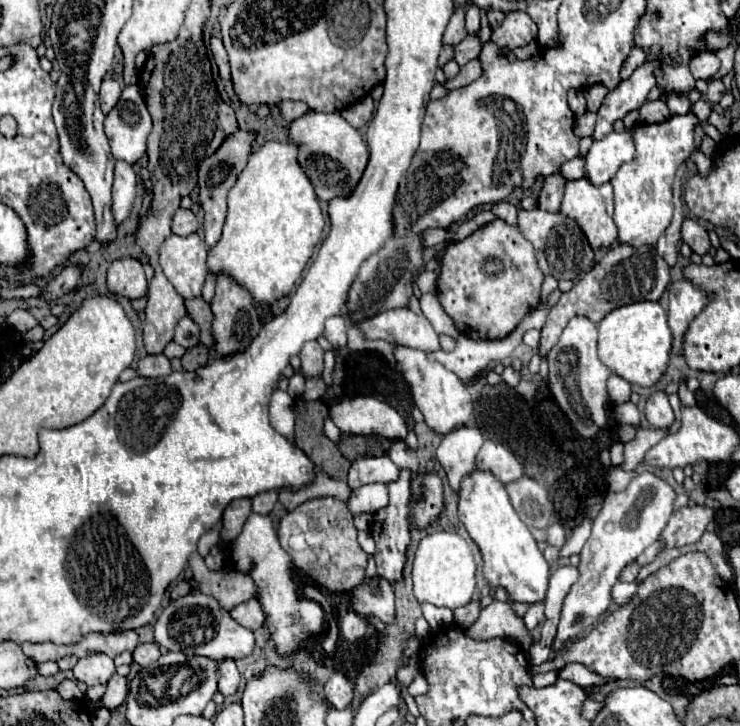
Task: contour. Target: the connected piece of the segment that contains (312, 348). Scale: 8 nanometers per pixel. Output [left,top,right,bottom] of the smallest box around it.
[299,340,323,378]

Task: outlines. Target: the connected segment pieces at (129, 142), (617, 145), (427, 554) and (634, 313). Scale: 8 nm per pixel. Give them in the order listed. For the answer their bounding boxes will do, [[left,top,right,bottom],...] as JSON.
[[105,84,151,164],[585,132,635,186],[413,530,477,610],[599,302,673,388]]

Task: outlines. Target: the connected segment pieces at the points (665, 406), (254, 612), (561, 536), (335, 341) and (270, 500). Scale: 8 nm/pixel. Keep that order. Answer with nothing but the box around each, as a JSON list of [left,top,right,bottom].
[[645,392,675,430],[229,598,265,632],[547,524,567,548],[323,316,347,348],[253,490,279,514]]

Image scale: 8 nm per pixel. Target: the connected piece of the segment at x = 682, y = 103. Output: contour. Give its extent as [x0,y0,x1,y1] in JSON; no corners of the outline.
[665,92,691,114]

